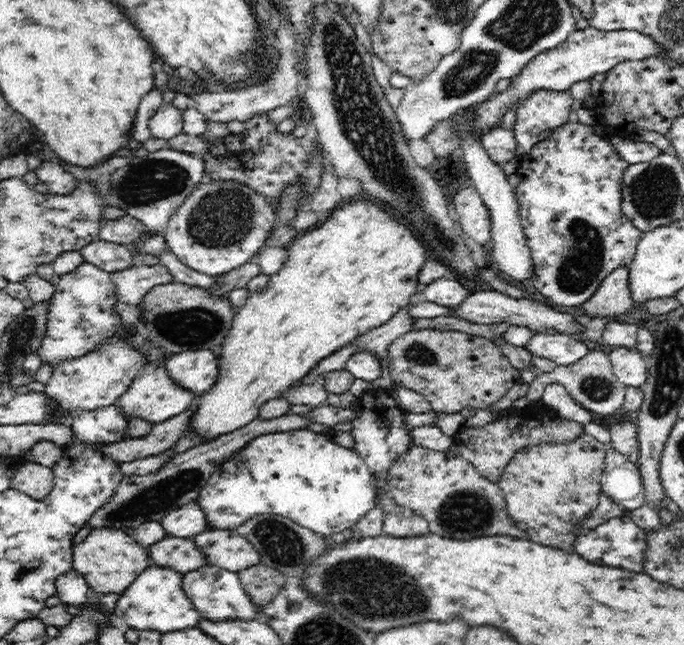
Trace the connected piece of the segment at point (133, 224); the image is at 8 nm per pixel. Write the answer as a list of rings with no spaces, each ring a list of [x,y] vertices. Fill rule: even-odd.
[[[130,215],[115,220],[105,220],[99,228],[99,239],[116,244],[131,245],[140,238],[141,232],[147,228]]]

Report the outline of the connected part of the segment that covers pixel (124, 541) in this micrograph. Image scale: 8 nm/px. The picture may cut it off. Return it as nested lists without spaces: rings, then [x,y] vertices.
[[[100,528],[91,530],[90,534],[73,547],[73,570],[80,573],[88,582],[90,592],[101,594],[122,594],[125,588],[144,569],[152,565],[148,548],[141,546],[132,534],[123,530]]]

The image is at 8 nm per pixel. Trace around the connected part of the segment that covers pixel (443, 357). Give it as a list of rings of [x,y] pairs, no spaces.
[[[413,330],[399,336],[385,352],[388,353],[389,374],[396,385],[423,394],[438,413],[458,413],[466,406],[484,409],[500,400],[512,386],[521,383],[521,371],[512,366],[493,339],[472,336],[458,330]]]

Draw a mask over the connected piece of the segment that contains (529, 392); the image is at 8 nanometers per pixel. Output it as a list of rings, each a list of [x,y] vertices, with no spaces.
[[[592,348],[588,354],[568,366],[558,365],[552,372],[540,373],[527,385],[526,396],[529,401],[535,402],[542,399],[545,386],[552,383],[562,385],[568,394],[580,405],[596,414],[614,414],[624,404],[626,385],[618,380],[614,374],[609,355],[603,351]]]

